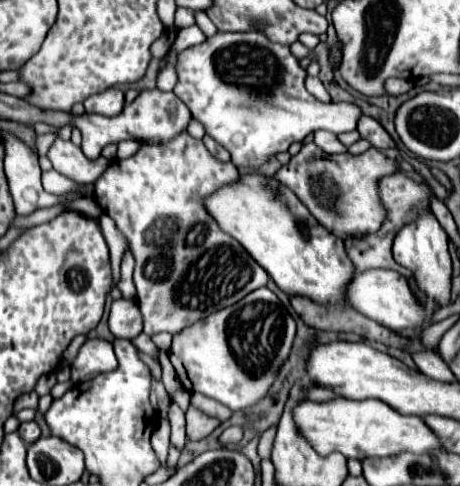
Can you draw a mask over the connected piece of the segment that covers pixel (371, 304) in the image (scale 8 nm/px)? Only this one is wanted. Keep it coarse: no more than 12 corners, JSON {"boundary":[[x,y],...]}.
{"boundary":[[388,269],[358,273],[348,301],[392,331],[420,331],[434,313]]}

